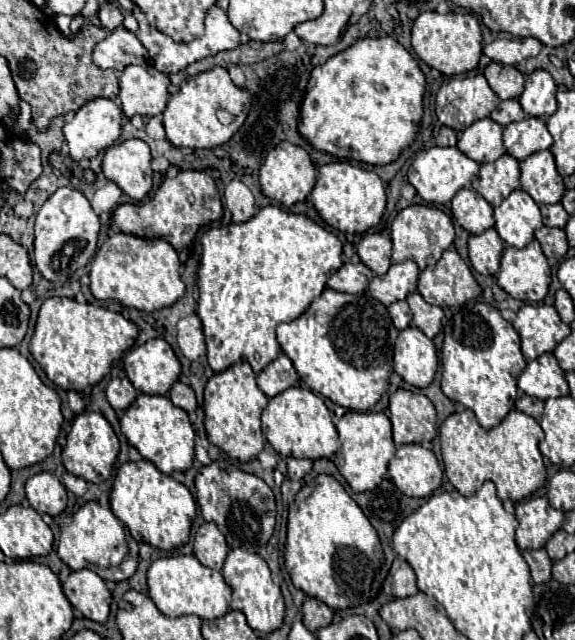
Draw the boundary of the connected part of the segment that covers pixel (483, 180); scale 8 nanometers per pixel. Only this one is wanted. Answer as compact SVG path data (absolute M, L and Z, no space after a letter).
M502 155L494 163L482 163L480 175L472 185L490 205L500 205L520 187L520 165L512 155Z

